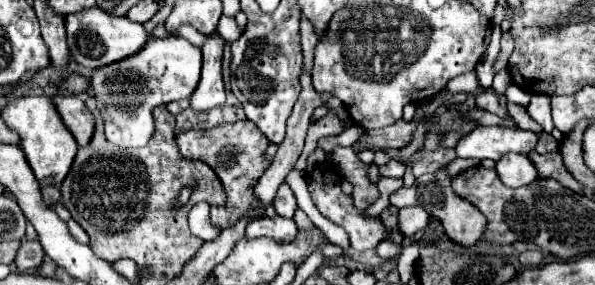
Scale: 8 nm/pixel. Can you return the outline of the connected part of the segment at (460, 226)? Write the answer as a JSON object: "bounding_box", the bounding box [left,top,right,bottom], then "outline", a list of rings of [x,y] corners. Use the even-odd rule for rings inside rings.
{"bounding_box":[391,172,485,248],"outline":[[[435,172],[435,174],[425,174],[419,176],[415,180],[415,184],[411,188],[399,188],[397,192],[391,194],[391,204],[397,208],[405,208],[405,206],[421,206],[425,208],[431,216],[437,216],[443,222],[443,228],[449,236],[449,240],[453,244],[459,244],[463,248],[471,248],[481,238],[483,230],[485,230],[485,216],[467,200],[459,198],[453,190],[451,190],[451,178],[445,172]]]}

